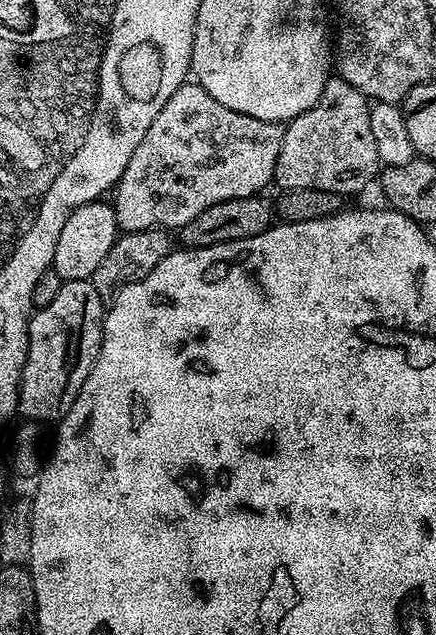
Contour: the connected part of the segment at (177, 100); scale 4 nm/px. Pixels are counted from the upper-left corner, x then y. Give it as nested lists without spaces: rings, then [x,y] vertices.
[[[184,83],[181,87],[177,87],[177,91],[173,91],[173,95],[169,99],[169,103],[165,103],[165,107],[161,107],[161,111],[157,111],[157,119],[153,119],[149,131],[145,131],[145,139],[141,139],[141,143],[137,143],[137,151],[133,151],[133,159],[129,159],[129,167],[125,167],[119,184],[113,190],[113,196],[115,196],[113,204],[120,230],[123,233],[136,233],[146,229],[178,231],[185,223],[189,223],[189,219],[197,219],[197,215],[201,215],[201,211],[213,207],[213,203],[225,203],[229,199],[241,199],[262,194],[263,188],[267,184],[270,186],[275,179],[277,155],[281,155],[283,130],[284,126],[278,121],[253,119],[253,115],[241,115],[241,111],[233,111],[229,107],[225,107],[225,103],[217,103],[217,99],[213,99],[213,95],[209,95],[209,91],[205,91],[205,87],[201,87],[197,83]]]

